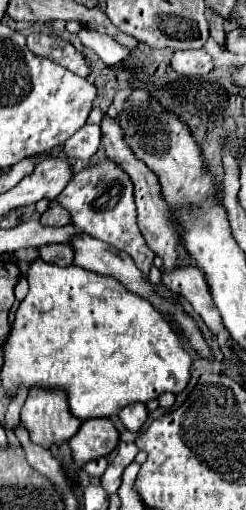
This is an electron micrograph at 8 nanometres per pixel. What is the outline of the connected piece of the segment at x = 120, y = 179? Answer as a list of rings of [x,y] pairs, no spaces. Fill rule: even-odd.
[[[104,158],[96,164],[88,164],[84,170],[76,172],[68,186],[58,194],[56,198],[72,216],[72,222],[82,228],[88,236],[98,238],[106,244],[112,244],[118,250],[124,250],[132,256],[136,266],[148,274],[154,252],[146,246],[140,228],[136,224],[136,208],[134,208],[134,196],[132,196],[132,180],[114,164],[112,160]]]

